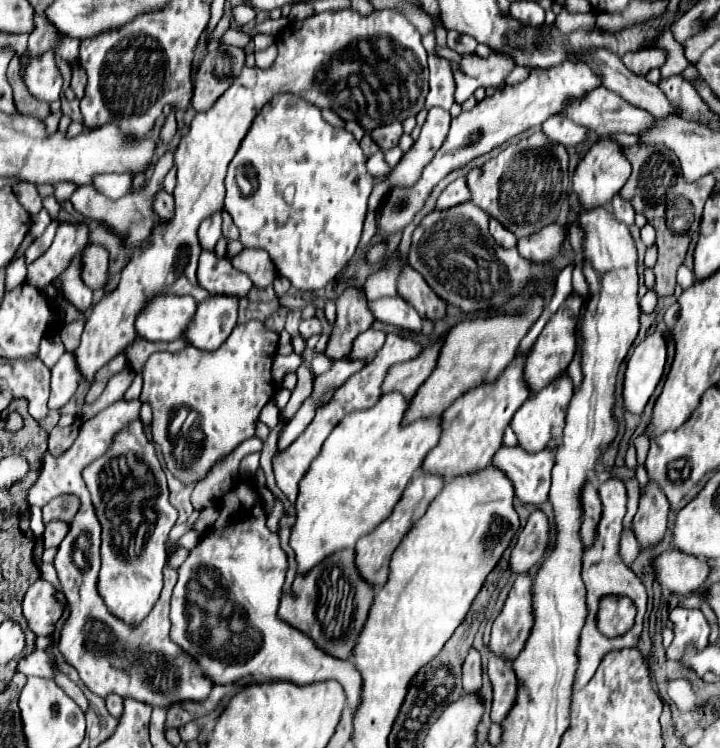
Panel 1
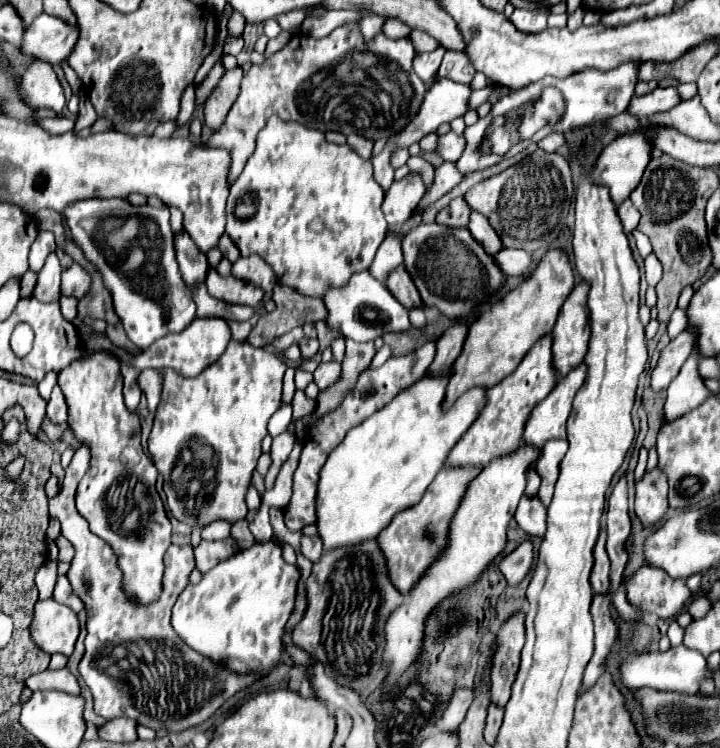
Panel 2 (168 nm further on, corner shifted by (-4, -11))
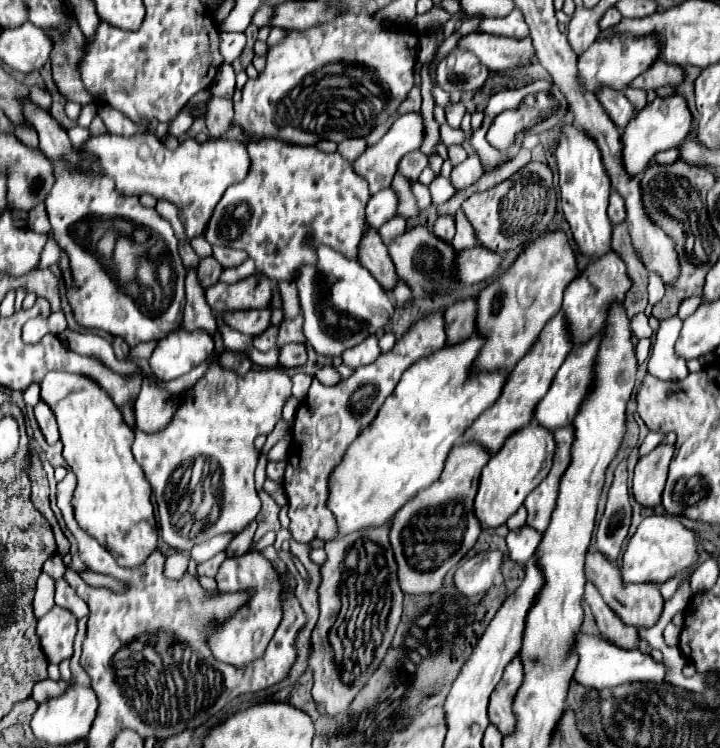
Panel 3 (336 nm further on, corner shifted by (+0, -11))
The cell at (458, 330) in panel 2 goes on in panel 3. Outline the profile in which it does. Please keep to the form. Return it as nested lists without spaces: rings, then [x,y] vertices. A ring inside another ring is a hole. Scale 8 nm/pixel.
[[[467,298],[445,310],[445,334],[447,346],[459,344],[475,334],[475,318],[477,318],[477,302]]]

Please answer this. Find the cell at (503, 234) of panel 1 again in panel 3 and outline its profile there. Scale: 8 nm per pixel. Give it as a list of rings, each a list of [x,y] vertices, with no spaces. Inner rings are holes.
[[[461,210],[455,212],[455,224],[457,224],[457,234],[455,234],[455,238],[453,238],[455,250],[479,246],[479,244],[477,244],[477,238],[473,238],[473,228],[471,228],[469,220],[465,220],[465,212],[461,212]]]

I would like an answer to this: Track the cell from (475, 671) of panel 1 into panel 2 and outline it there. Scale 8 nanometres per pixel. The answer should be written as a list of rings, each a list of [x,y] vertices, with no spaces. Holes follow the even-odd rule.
[[[471,688],[455,690],[447,708],[443,710],[441,718],[435,724],[437,730],[439,732],[453,732],[457,728],[457,724],[461,724],[461,720],[465,718],[465,712],[469,710],[471,702],[473,702],[473,690]]]

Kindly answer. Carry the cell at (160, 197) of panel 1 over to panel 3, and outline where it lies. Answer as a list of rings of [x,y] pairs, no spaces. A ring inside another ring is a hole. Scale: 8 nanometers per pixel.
[[[187,270],[185,276],[186,303],[183,312],[183,328],[187,331],[204,329],[209,334],[215,334],[217,322],[209,304],[205,304],[203,290],[197,280],[197,270]]]

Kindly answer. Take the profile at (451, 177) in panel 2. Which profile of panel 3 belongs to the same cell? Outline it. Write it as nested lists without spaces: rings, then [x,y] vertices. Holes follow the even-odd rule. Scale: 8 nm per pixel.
[[[471,154],[465,162],[461,162],[461,164],[457,164],[457,166],[453,168],[449,180],[451,180],[451,184],[453,184],[457,190],[463,190],[463,188],[471,186],[483,172],[485,172],[485,170],[483,170],[479,158],[475,158],[475,154]]]

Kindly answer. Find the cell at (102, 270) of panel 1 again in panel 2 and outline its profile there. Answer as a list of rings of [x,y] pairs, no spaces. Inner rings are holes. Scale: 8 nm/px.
[[[73,264],[61,274],[61,296],[73,296],[79,300],[89,290],[89,284],[91,276],[79,264]]]

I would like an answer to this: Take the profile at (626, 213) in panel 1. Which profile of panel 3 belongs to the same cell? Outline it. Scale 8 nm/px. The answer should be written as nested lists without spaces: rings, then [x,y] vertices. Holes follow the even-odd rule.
[[[615,190],[611,192],[611,198],[609,198],[609,220],[613,224],[625,222],[625,200],[621,200],[621,194]]]

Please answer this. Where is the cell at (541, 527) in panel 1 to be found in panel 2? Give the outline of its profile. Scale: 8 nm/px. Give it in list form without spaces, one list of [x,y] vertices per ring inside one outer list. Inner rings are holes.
[[[527,540],[499,562],[499,572],[505,576],[509,586],[517,586],[527,576],[531,562],[533,562],[533,546]]]

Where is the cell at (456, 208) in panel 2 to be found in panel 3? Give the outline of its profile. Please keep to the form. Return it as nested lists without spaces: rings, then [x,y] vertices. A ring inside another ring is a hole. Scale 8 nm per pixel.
[[[453,214],[439,216],[437,222],[435,222],[435,226],[433,226],[433,232],[435,232],[439,238],[451,242],[453,236],[455,236],[455,228],[453,228]]]

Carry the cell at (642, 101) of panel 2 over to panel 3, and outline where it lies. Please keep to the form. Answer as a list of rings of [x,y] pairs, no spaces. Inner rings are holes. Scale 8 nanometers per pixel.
[[[603,88],[601,92],[597,92],[597,98],[601,102],[601,106],[607,110],[609,118],[617,124],[619,130],[625,128],[625,124],[637,114],[635,106],[627,100],[627,96],[623,92],[611,90],[611,88]]]

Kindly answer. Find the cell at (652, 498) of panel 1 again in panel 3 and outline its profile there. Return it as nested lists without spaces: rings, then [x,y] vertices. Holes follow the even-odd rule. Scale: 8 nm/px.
[[[661,444],[637,462],[633,476],[633,496],[641,508],[649,510],[661,502],[661,492],[667,480],[671,456],[673,446]]]

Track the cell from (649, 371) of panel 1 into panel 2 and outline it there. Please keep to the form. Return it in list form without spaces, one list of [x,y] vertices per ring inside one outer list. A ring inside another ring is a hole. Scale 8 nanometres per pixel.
[[[691,328],[691,332],[689,330],[681,332],[673,342],[669,342],[669,346],[661,352],[657,368],[651,372],[653,390],[659,392],[659,390],[665,390],[669,386],[669,382],[677,376],[679,368],[689,358],[689,354],[695,346],[697,346],[695,328]]]

